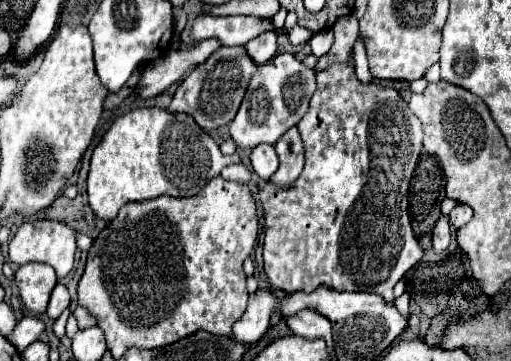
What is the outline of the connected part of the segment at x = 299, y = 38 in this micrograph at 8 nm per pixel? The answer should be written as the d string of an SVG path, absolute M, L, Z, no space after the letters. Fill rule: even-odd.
M294 26L294 28L290 28L290 30L286 30L286 34L288 34L288 40L290 40L290 44L292 46L300 46L300 44L306 44L314 34L312 32L308 32L308 30L304 30L304 28L300 28L300 26Z

